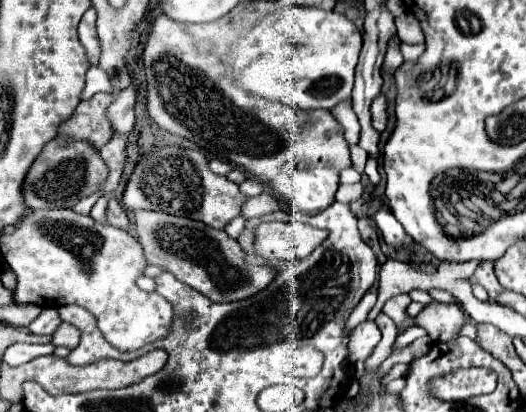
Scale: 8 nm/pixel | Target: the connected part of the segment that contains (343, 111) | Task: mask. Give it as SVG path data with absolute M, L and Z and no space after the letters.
M345 99L345 101L341 101L339 105L335 105L335 107L331 109L331 115L343 125L347 143L349 143L349 145L357 143L357 141L359 141L359 121L357 121L357 117L355 117L355 113L353 113L351 99Z

